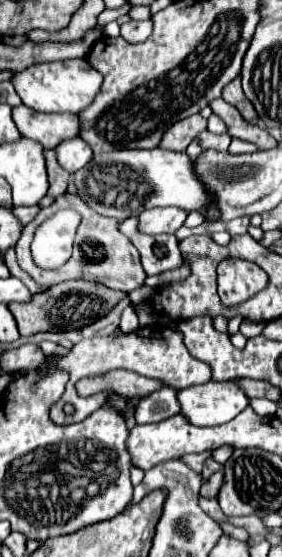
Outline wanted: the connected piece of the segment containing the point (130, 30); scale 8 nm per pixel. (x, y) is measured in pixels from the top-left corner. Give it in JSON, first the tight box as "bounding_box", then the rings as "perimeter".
{"bounding_box":[120,20,152,44],"perimeter":[[[130,20],[130,22],[120,26],[120,34],[124,40],[128,40],[132,44],[144,42],[152,34],[152,20],[142,20],[142,22]]]}

